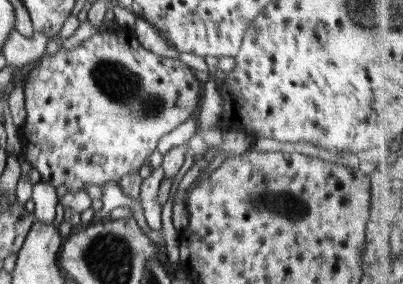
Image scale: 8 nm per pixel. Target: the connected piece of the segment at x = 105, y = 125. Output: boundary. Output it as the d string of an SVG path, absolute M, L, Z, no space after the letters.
M122 28L116 32L103 32L102 30L95 33L89 40L84 40L74 48L60 48L54 54L45 52L39 58L40 62L28 74L26 85L23 88L26 104L26 121L18 127L19 138L22 143L22 151L26 154L26 160L30 162L32 168L40 172L40 180L50 184L50 186L66 186L66 190L78 191L84 189L88 184L105 184L108 182L119 181L126 174L134 172L145 172L149 167L150 154L158 144L158 140L174 130L180 124L191 118L196 107L199 107L202 101L200 89L203 84L194 76L193 70L188 67L179 58L163 57L153 54L150 50L143 48L131 28Z

